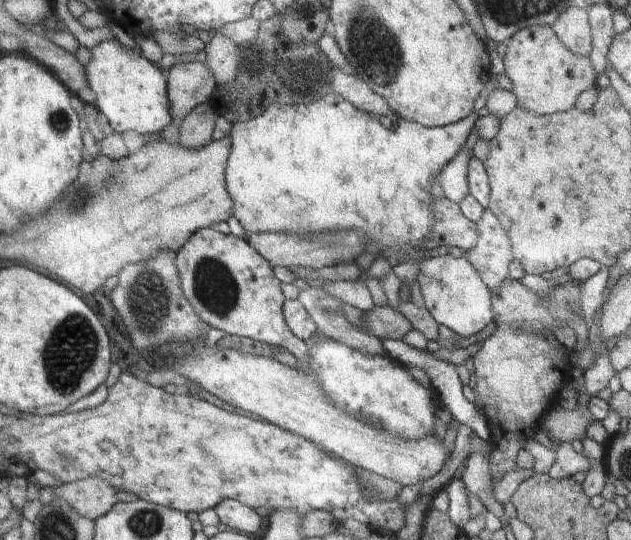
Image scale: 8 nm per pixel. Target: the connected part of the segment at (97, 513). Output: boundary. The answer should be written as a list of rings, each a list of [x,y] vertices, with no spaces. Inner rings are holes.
[[[87,477],[85,480],[77,482],[65,482],[59,486],[46,486],[40,489],[40,501],[43,505],[51,504],[55,501],[55,497],[66,500],[78,513],[84,517],[97,521],[100,516],[110,513],[110,510],[119,502],[117,495],[120,491],[107,481],[97,477]]]

